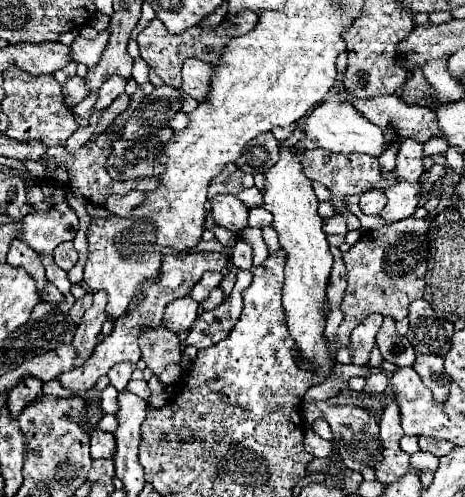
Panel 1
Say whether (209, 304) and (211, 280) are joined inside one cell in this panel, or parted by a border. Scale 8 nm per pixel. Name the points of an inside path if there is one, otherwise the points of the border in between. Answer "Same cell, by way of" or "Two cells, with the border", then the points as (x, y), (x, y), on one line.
Two cells, with the border (199, 302), (206, 300), (209, 297), (209, 294), (215, 288), (219, 287)

